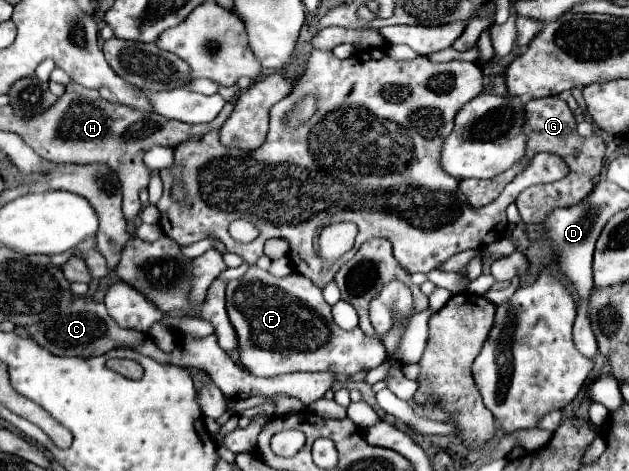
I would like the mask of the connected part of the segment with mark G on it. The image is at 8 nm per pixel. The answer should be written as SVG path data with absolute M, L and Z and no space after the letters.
M548 96L548 98L538 98L538 100L530 100L526 104L526 126L524 132L530 136L528 140L528 150L526 154L538 154L538 152L552 152L562 156L562 160L570 166L570 174L558 182L552 184L540 184L540 186L532 186L528 190L524 190L518 200L516 206L520 210L522 222L524 224L540 224L542 218L546 218L554 208L566 208L566 206L574 206L580 200L584 200L590 190L594 188L592 178L600 176L602 172L602 164L604 164L604 152L606 152L606 144L598 134L592 134L590 138L584 138L576 132L576 118L574 112L568 108L568 104L560 98Z

